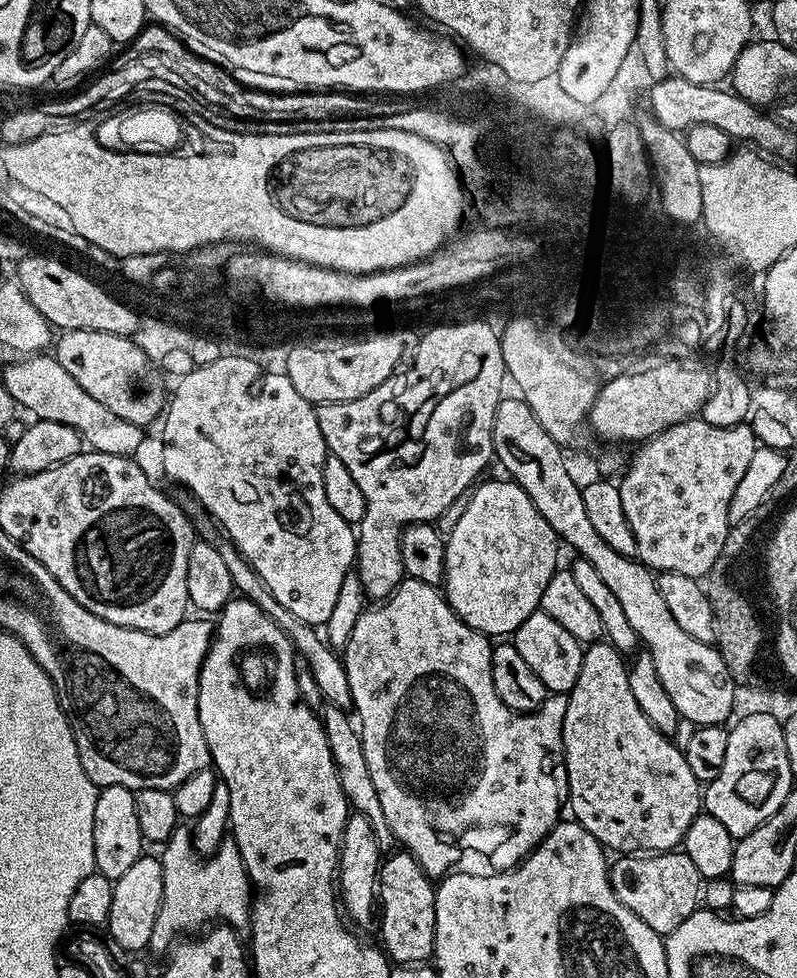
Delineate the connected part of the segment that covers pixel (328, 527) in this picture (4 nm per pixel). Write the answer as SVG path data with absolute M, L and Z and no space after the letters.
M221 355L214 362L210 362L206 366L201 368L195 367L192 372L186 374L185 377L177 379L174 386L176 389L171 389L170 399L166 404L166 411L162 416L162 425L164 424L164 472L173 480L176 484L181 484L184 488L189 488L192 491L192 496L196 500L200 500L200 504L205 508L207 515L211 517L217 525L220 524L224 527L224 532L227 539L231 544L236 547L238 551L242 554L242 558L246 558L246 562L250 567L255 570L258 574L258 578L262 580L266 586L266 590L270 590L270 594L274 596L286 608L290 610L290 614L294 614L294 618L298 618L304 624L311 624L313 626L324 626L327 625L328 619L330 618L331 612L334 610L334 605L338 603L338 594L340 593L342 587L342 578L346 578L346 574L353 571L356 562L356 532L354 531L353 525L346 523L346 521L340 517L337 512L330 507L330 502L326 498L326 490L322 486L322 466L326 462L326 458L330 455L326 442L322 438L322 430L318 430L318 418L316 417L316 408L313 404L306 398L302 398L302 394L298 394L298 390L294 390L294 382L290 382L290 378L283 371L277 370L277 372L267 372L265 365L263 363L256 363L248 358L242 357L230 357Z

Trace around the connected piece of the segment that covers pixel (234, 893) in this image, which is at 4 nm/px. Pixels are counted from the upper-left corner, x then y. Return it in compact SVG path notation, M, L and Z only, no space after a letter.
M180 826L163 845L162 851L164 893L162 906L158 910L158 922L154 922L151 951L167 953L181 934L195 933L213 922L223 922L237 930L249 927L254 889L244 868L242 854L231 838L221 840L215 852L201 858L189 829Z

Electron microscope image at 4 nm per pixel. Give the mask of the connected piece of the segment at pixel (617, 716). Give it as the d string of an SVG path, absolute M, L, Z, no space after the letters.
M597 642L595 644L587 645L584 648L584 657L582 658L582 670L578 670L578 682L574 682L572 691L567 693L568 705L566 706L566 718L562 722L562 738L564 739L564 765L568 771L568 790L566 793L566 804L570 809L572 807L571 815L578 821L586 830L590 830L590 834L594 834L596 841L604 845L605 849L616 851L616 854L655 854L657 852L670 852L679 849L684 842L684 835L690 830L690 824L694 822L694 818L701 815L702 812L702 782L698 778L694 778L694 773L691 772L690 766L686 762L681 745L671 744L669 737L665 733L660 732L650 722L650 718L646 718L646 714L642 714L642 706L638 706L638 698L634 698L634 694L630 690L630 678L628 677L628 664L621 652L610 643Z

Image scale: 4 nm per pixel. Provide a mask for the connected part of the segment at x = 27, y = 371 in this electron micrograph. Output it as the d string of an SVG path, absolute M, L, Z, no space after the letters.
M33 354L16 358L13 364L4 368L2 381L21 409L24 408L37 420L62 422L70 426L81 439L93 450L115 456L131 457L144 440L145 429L138 424L126 422L113 414L102 404L95 401L82 390L73 375L56 360L52 354Z

